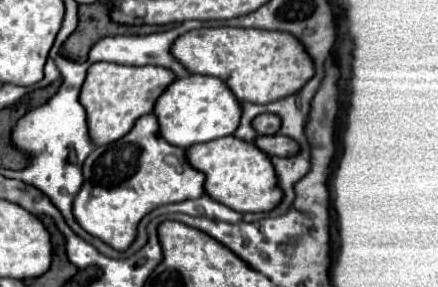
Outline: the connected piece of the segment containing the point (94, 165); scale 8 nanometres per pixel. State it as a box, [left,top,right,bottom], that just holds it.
[74,114,206,250]

